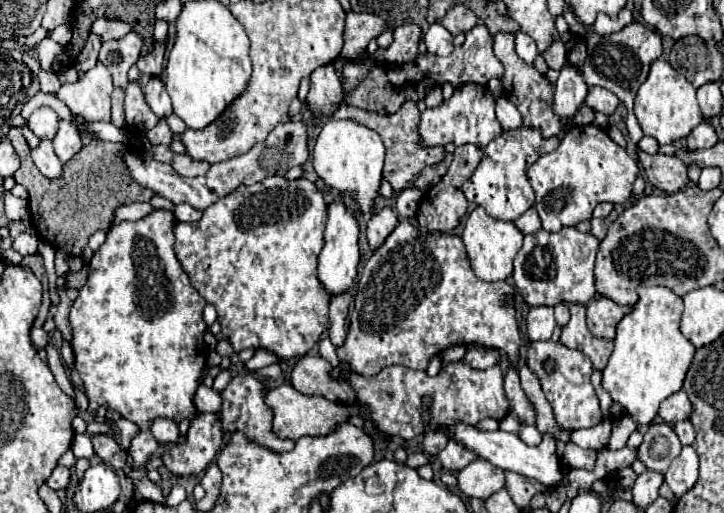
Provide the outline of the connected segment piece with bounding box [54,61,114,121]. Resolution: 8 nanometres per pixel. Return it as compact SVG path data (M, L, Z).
M98 61L96 67L82 73L76 83L60 87L54 95L66 103L74 115L82 115L86 121L110 121L113 89L110 71Z

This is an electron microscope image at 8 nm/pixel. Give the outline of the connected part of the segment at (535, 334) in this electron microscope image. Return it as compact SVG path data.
M530 307L526 317L526 329L528 329L530 341L550 339L554 327L556 327L556 321L554 321L552 307Z

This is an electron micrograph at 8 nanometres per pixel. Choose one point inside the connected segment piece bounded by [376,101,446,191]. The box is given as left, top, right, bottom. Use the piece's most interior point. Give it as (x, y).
(405, 155)

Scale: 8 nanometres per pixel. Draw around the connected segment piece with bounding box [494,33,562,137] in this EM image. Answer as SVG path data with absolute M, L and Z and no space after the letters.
M498 33L494 37L494 53L498 55L498 59L506 67L506 73L502 77L504 95L518 107L518 111L522 113L524 125L526 127L540 127L544 137L560 135L560 131L562 131L562 119L552 109L552 105L554 105L554 83L550 83L548 77L542 75L534 65L524 63L516 55L516 51L514 51L514 35L512 33Z

